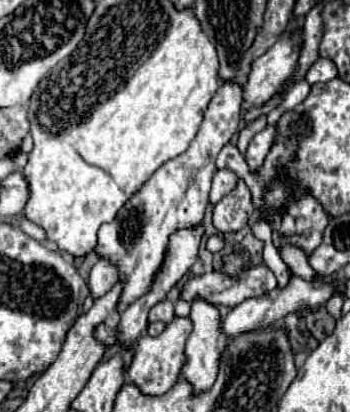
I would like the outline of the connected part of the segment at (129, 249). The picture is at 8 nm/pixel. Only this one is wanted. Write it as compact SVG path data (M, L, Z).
M219 78L219 88L211 98L199 132L189 148L181 156L165 162L149 178L149 184L145 184L145 188L141 188L141 192L137 192L137 196L133 196L133 200L121 208L117 218L99 228L99 244L95 250L99 256L113 260L121 270L121 278L125 280L119 310L125 310L137 296L143 296L151 288L153 274L163 262L169 234L177 228L189 228L203 220L209 204L211 178L215 174L215 158L237 132L239 120L241 84L237 80Z

